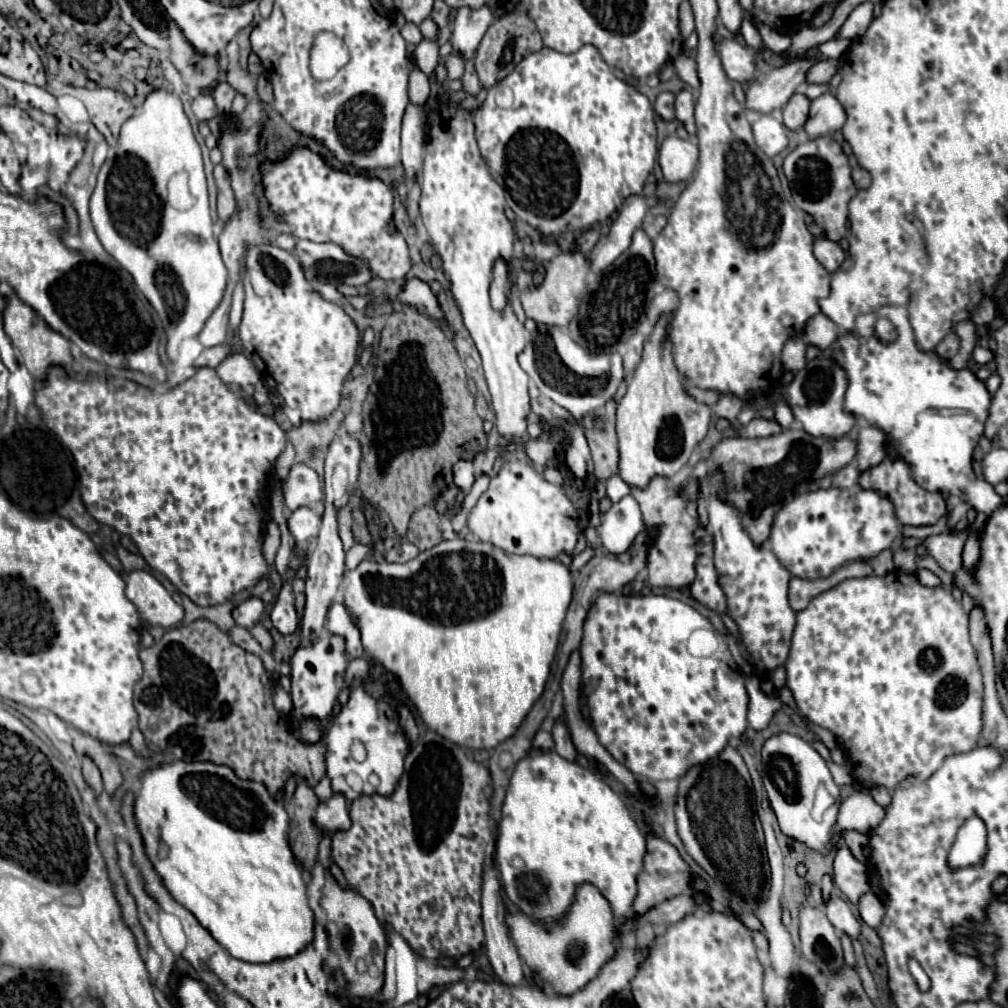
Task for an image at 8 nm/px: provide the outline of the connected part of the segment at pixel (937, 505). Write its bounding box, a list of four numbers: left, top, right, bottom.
[859,458,947,526]

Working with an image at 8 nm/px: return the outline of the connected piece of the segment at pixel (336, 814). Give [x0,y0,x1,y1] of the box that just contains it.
[315,794,349,832]

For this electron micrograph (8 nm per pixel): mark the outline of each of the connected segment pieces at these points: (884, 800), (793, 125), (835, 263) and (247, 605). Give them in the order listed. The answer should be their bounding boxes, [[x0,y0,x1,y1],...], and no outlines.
[[871,786,891,808],[783,94,809,130],[813,236,845,272],[233,598,263,628]]

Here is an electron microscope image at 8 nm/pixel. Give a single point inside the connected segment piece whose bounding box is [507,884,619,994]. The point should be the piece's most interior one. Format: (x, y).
(570, 954)

